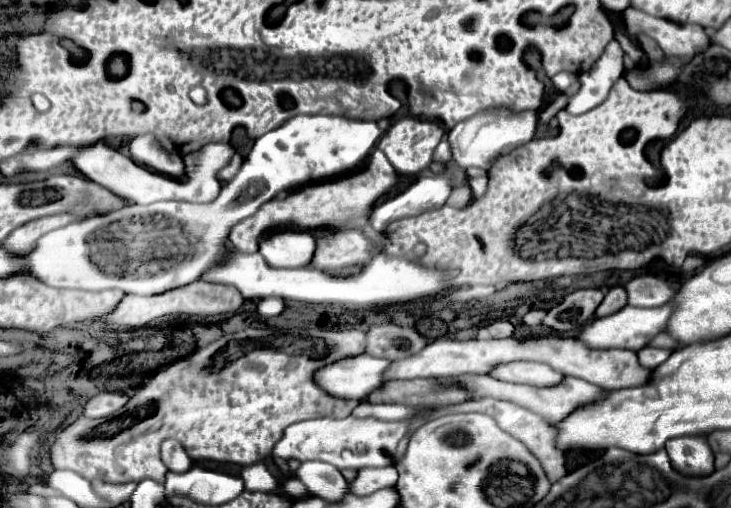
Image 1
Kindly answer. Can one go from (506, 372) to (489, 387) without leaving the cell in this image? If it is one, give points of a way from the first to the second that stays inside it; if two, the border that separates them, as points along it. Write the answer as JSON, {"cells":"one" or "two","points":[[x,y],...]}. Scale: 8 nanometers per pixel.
{"cells":"two","points":[[490,374],[492,377],[494,377],[494,379],[499,379],[503,382]]}

